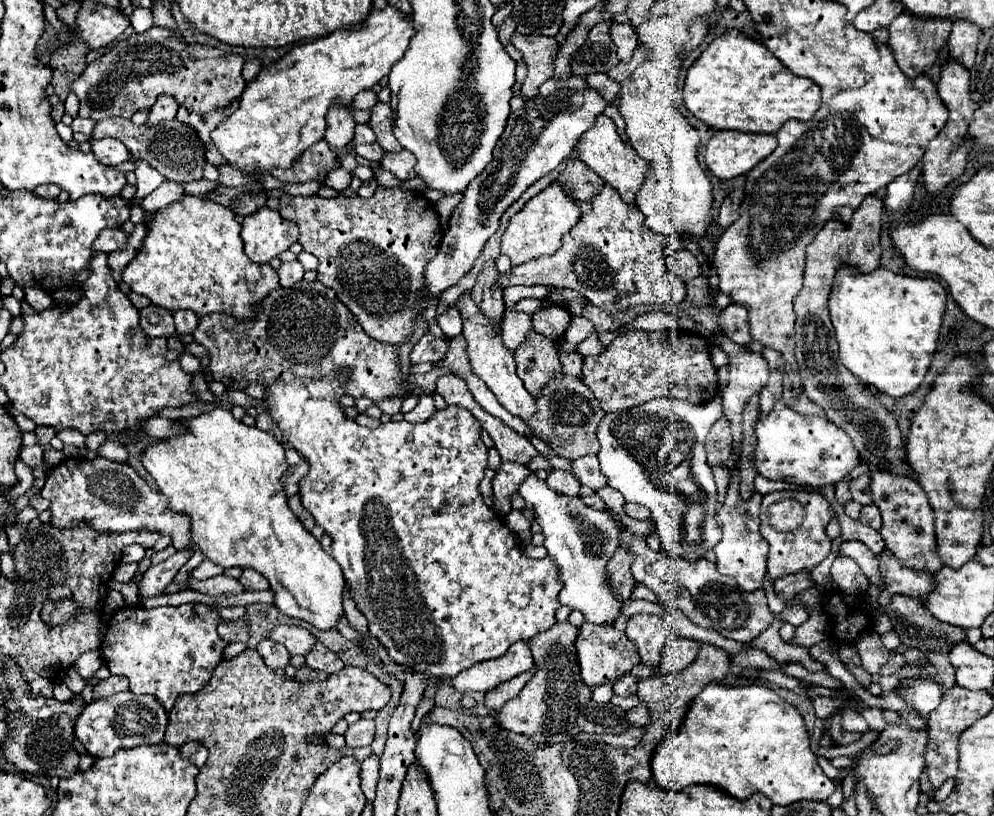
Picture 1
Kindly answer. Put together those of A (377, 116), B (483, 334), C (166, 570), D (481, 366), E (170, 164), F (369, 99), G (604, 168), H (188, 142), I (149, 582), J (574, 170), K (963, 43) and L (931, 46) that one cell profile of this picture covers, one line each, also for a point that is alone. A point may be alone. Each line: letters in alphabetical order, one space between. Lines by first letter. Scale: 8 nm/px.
A
B D
C I
E H
F
G
J
K
L

